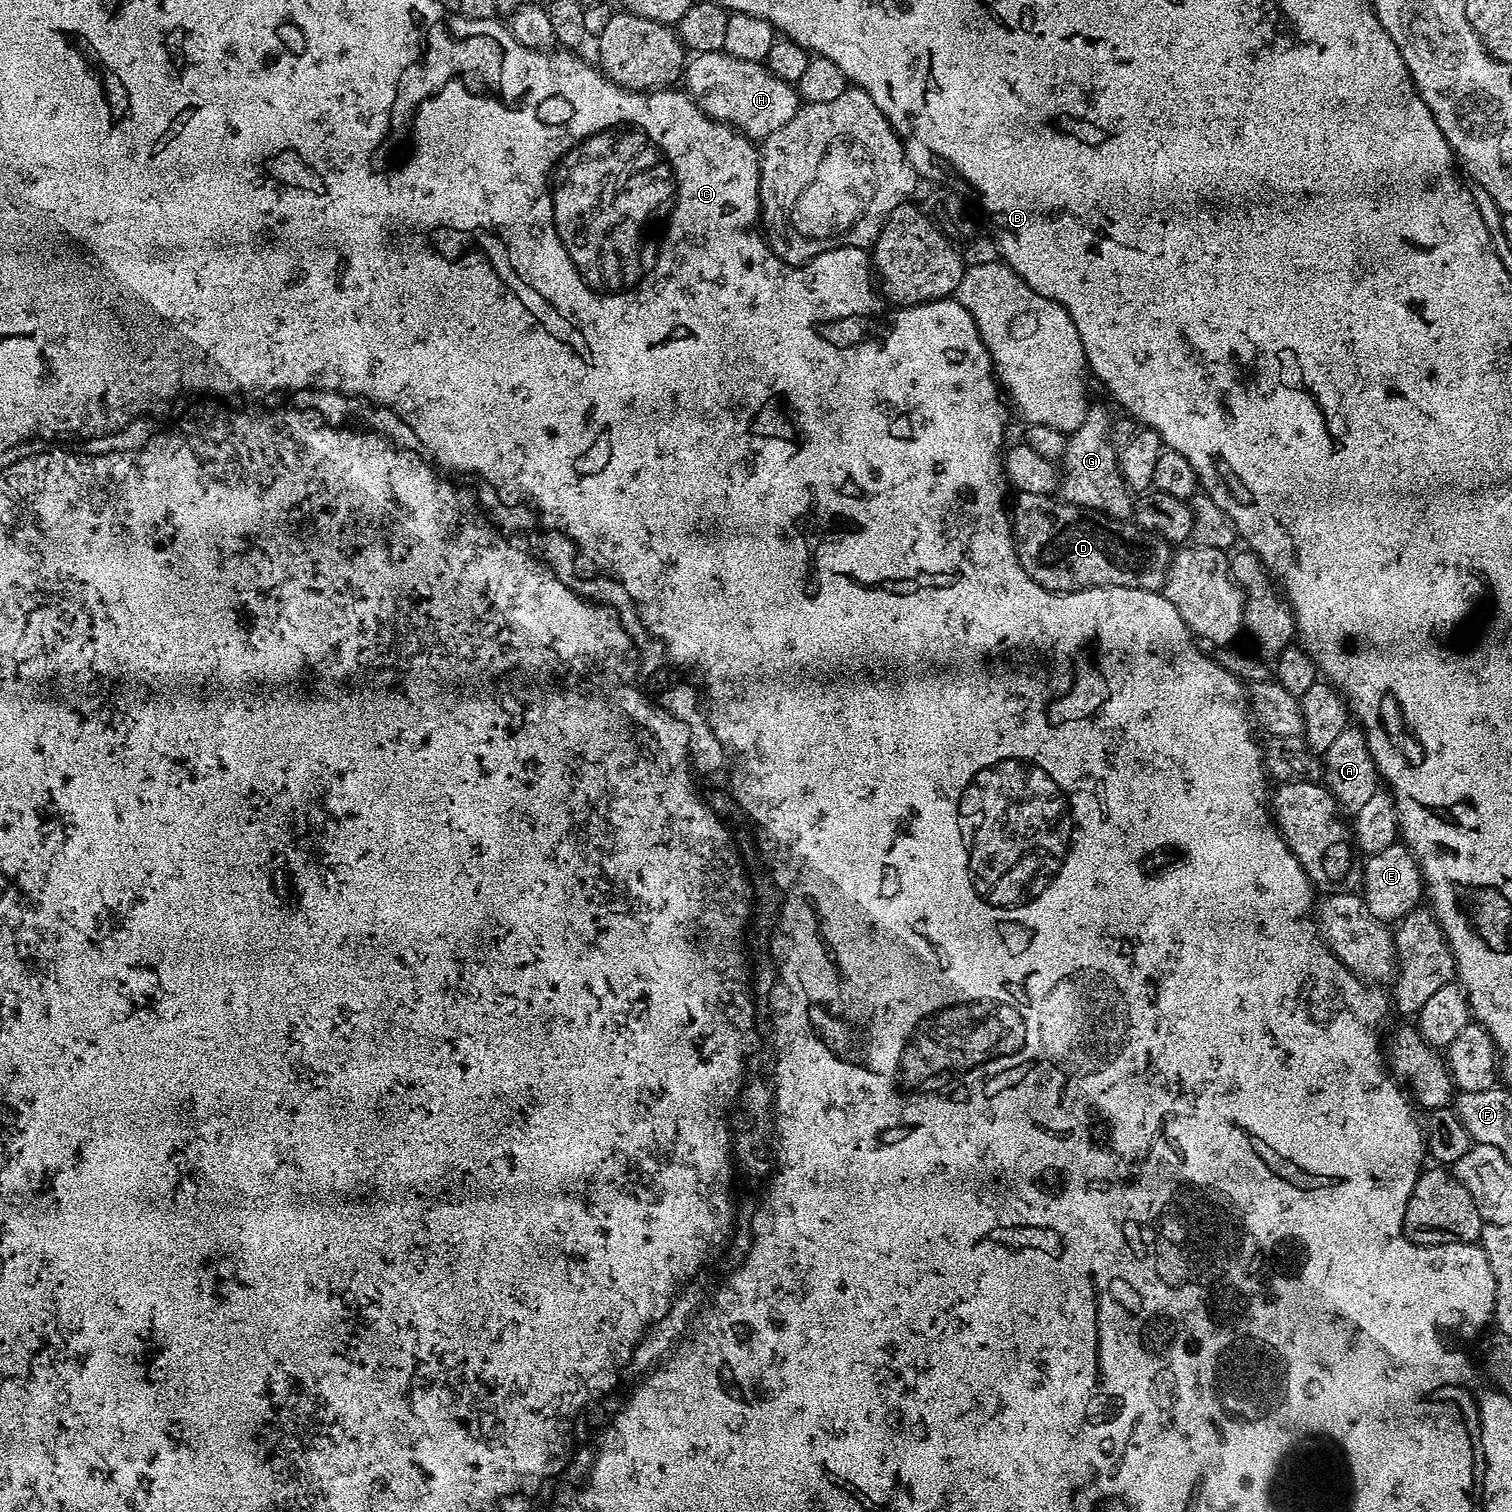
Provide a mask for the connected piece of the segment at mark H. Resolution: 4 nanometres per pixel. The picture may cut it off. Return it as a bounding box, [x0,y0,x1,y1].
[682,51,800,142]

